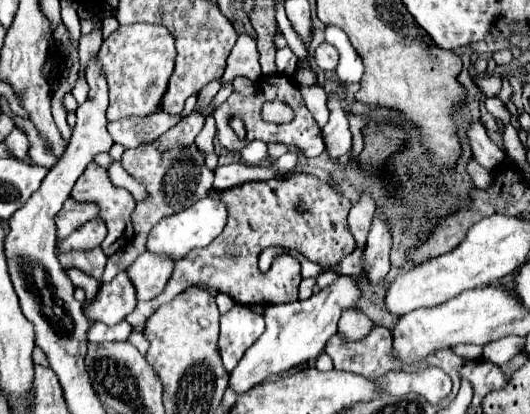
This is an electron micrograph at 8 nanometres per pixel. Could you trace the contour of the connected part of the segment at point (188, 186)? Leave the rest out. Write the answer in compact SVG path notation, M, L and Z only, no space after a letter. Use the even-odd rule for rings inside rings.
M159 141L153 143L143 143L135 149L125 149L121 155L121 165L123 169L135 177L139 183L145 185L147 197L143 201L137 201L137 207L131 215L133 227L135 227L135 237L131 245L123 249L121 255L109 257L107 267L103 273L103 283L109 283L119 271L127 269L139 255L147 251L147 237L151 229L167 215L173 215L193 203L197 203L201 197L205 197L213 189L213 171L207 169L205 165L205 155L197 149L197 145L189 147L171 147L165 151L159 151Z

